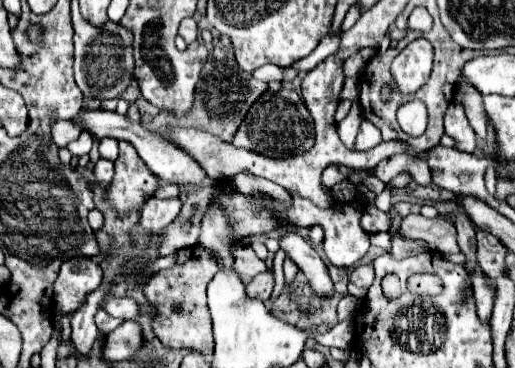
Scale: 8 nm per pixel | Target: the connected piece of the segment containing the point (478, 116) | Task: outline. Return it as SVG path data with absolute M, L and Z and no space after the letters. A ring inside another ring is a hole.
M461 80L461 82L457 84L455 100L463 104L465 114L467 114L467 118L469 118L469 124L473 126L477 138L483 140L489 122L487 122L487 116L485 116L485 108L483 108L483 98L481 98L481 94L479 94L473 86L469 86L467 82Z

